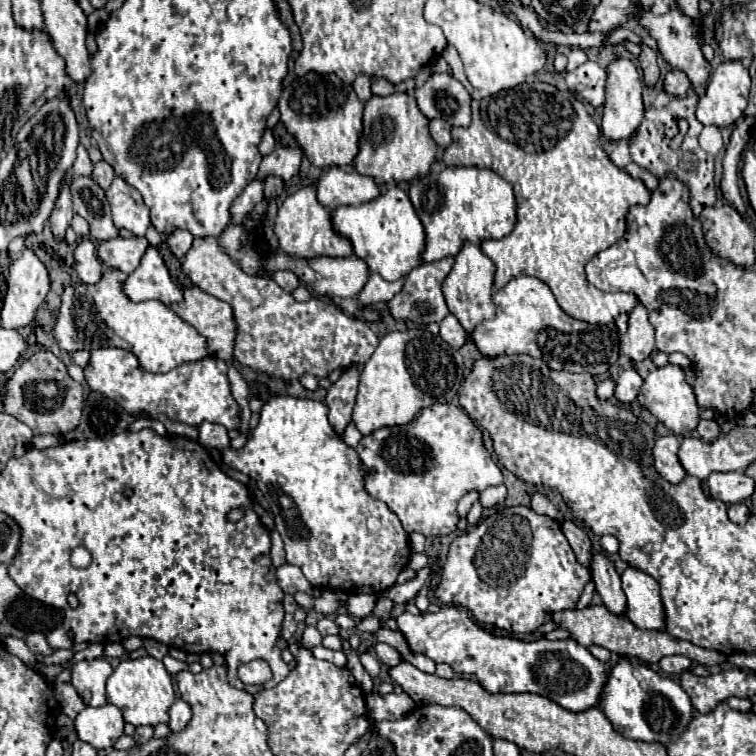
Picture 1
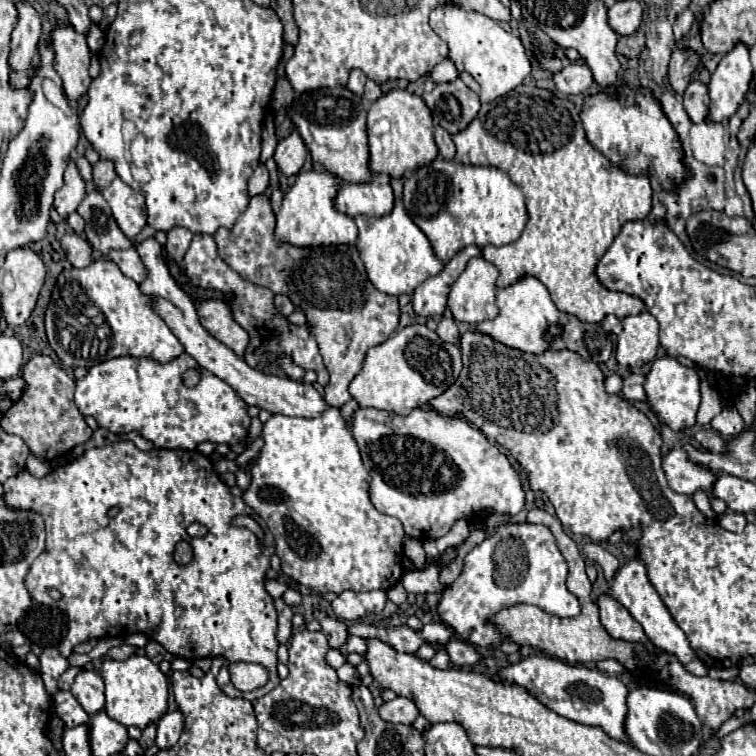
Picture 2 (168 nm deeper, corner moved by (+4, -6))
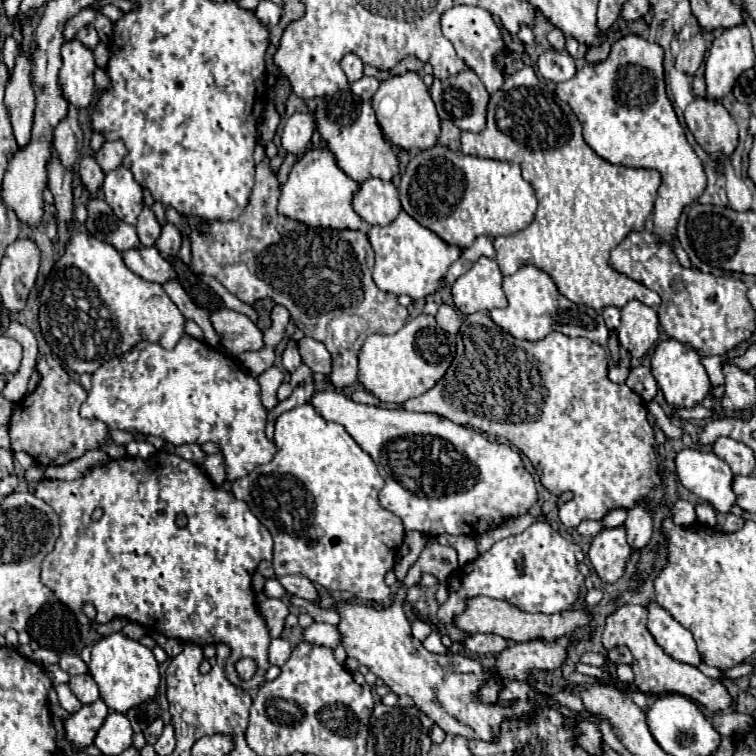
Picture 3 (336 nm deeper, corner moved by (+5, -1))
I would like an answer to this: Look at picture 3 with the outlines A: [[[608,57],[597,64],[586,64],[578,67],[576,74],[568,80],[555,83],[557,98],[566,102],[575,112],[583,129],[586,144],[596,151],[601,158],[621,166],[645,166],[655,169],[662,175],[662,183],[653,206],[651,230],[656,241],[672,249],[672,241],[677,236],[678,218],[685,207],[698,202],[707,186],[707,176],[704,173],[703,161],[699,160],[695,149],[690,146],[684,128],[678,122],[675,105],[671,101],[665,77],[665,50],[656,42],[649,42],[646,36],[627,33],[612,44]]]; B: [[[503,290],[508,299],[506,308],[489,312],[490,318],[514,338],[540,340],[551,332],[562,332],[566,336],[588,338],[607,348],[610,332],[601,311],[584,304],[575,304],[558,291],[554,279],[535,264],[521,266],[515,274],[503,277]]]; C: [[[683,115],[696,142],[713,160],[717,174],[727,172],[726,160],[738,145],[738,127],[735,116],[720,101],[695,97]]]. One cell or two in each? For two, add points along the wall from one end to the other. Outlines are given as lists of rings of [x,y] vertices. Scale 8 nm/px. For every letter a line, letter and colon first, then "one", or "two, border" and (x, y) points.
A: one
B: one
C: one

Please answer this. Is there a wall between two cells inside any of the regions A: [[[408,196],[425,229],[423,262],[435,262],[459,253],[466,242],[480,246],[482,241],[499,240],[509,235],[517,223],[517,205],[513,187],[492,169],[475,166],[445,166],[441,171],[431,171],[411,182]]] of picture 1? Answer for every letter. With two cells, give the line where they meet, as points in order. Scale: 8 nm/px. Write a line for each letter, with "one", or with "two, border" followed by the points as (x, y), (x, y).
A: one

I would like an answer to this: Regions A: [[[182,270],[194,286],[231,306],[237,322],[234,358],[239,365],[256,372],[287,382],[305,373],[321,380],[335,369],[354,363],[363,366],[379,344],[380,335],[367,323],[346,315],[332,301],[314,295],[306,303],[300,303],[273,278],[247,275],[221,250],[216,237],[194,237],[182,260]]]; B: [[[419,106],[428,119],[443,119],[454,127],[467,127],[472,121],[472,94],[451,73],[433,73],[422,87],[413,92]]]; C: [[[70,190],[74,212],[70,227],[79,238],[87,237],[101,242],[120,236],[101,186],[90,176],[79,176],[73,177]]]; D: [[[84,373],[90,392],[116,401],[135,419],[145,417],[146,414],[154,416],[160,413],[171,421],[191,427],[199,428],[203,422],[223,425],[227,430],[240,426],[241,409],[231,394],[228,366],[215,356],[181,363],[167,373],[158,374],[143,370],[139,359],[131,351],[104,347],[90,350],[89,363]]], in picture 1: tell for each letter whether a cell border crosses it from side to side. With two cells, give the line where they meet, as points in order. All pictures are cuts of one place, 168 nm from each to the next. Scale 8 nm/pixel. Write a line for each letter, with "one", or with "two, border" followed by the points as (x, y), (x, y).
A: one
B: one
C: two, border (74, 214), (77, 213), (86, 222), (90, 237)
D: one

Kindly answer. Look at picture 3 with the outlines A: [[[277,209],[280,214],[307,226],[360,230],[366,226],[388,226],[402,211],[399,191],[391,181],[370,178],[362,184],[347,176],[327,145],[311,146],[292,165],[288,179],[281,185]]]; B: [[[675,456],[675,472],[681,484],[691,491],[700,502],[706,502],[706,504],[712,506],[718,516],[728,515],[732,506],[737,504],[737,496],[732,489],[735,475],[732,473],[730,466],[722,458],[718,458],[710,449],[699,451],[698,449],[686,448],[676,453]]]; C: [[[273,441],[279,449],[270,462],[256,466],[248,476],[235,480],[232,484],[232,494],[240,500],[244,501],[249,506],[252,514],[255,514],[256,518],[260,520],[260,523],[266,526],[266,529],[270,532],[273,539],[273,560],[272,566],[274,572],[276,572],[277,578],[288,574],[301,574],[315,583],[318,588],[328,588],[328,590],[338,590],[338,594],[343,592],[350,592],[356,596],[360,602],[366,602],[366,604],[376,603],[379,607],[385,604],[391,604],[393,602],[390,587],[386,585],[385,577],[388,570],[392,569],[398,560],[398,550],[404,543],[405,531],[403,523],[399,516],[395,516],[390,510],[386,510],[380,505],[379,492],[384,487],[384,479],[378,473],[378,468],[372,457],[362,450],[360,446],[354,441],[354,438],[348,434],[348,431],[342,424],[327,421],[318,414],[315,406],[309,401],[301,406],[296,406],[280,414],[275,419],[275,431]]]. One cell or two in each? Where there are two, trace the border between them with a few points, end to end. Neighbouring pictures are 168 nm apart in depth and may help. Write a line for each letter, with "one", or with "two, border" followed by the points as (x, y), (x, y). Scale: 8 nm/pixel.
A: two, border (359, 184), (352, 199), (352, 207), (366, 225)
B: one
C: one

